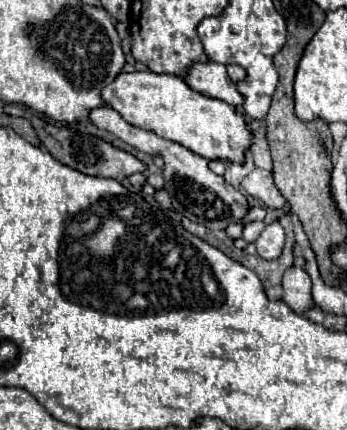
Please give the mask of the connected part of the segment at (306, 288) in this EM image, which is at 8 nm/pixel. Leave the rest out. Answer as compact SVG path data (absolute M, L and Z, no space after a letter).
M298 265L288 267L282 277L282 287L284 287L284 303L292 311L304 313L306 309L314 305L312 303L312 281L310 281L310 275L302 267Z

